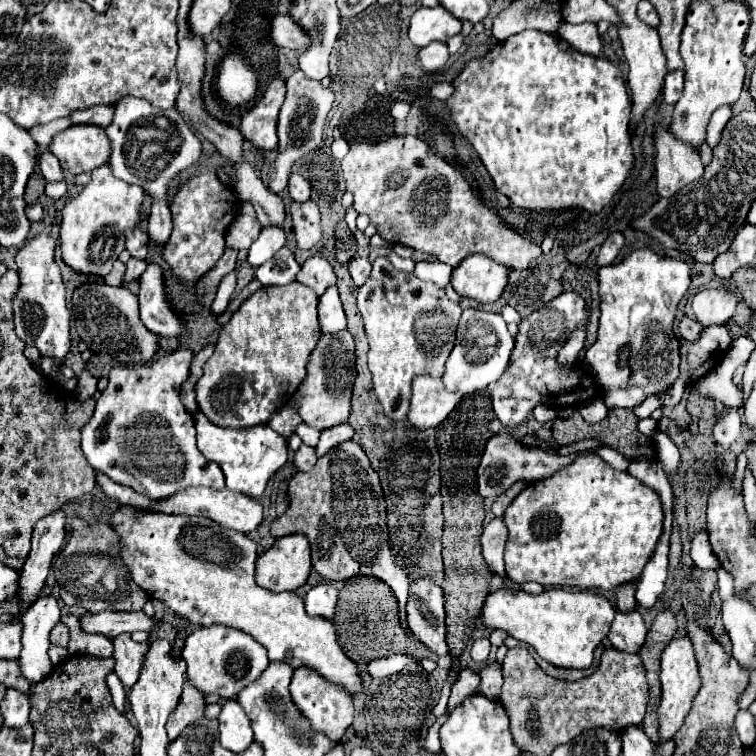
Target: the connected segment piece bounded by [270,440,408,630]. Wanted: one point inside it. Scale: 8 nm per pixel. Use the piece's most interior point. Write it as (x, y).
(339, 505)

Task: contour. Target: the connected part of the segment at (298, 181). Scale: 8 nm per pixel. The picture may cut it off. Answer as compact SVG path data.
M290 174L288 190L290 190L290 198L296 202L304 202L310 198L310 184L300 174Z

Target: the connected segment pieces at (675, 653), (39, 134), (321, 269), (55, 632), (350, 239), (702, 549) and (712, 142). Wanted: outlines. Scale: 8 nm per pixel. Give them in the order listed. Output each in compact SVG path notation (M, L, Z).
M680 636L680 638L674 638L666 650L662 652L662 672L660 672L660 682L662 682L662 700L656 708L656 714L658 714L658 736L660 736L660 742L666 742L666 740L672 740L674 734L680 730L682 722L684 722L684 716L688 714L690 710L690 702L692 698L696 696L698 692L698 686L700 686L700 676L698 676L698 664L696 664L696 658L694 658L694 650L692 650L692 642L690 638L686 636Z
M58 118L54 122L48 122L48 124L38 124L38 126L32 126L30 128L30 136L34 138L34 142L38 144L40 150L48 150L48 144L52 140L54 134L58 134L60 130L72 126L72 122L68 118Z
M314 256L314 258L308 258L304 264L302 264L302 270L298 272L296 280L300 284L306 284L310 286L317 296L320 297L330 286L336 284L336 276L332 272L332 266L328 260L320 258L320 256Z
M58 622L58 624L52 628L52 632L50 632L50 642L58 644L58 646L68 646L68 628L66 628L62 622Z
M338 222L336 226L336 260L340 264L348 264L356 254L356 238L350 234L346 222Z
M698 530L690 542L690 556L694 560L694 564L698 568L718 568L720 564L716 562L714 558L714 552L710 548L710 542L708 542L708 534L706 530Z
M720 106L718 110L714 110L712 118L710 118L710 124L708 124L708 132L706 132L706 142L710 148L714 148L718 144L718 138L726 126L726 122L730 120L732 116L732 110L730 106Z

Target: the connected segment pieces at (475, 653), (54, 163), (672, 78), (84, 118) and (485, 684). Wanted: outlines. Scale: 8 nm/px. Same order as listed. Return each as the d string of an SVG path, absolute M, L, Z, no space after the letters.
M478 638L472 644L472 660L474 662L486 662L488 654L490 654L490 640L488 638Z
M42 152L38 156L38 168L46 180L62 180L62 176L64 176L58 160L50 152Z
M672 70L664 78L664 102L676 104L684 90L684 70Z
M92 106L86 110L74 110L70 114L70 120L74 124L96 124L106 128L110 124L110 106Z
M494 662L494 664L488 664L486 668L482 668L480 678L482 678L482 682L480 682L478 692L486 694L488 698L498 698L500 696L500 686L502 686L500 664Z

